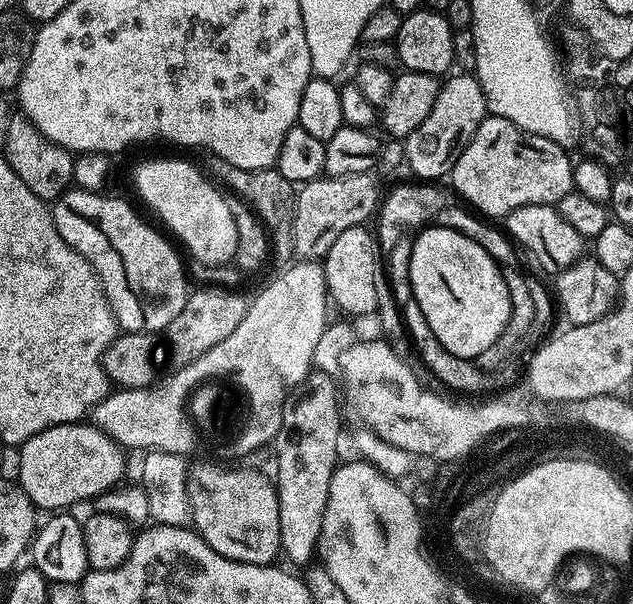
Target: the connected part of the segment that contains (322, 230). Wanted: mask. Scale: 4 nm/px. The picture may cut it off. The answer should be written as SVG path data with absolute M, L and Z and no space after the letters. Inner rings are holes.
M374 172L351 175L324 175L298 186L293 215L294 256L304 261L319 261L326 257L329 247L341 231L349 227L367 225L376 216L381 204L379 181ZM370 219L370 220L369 220Z

